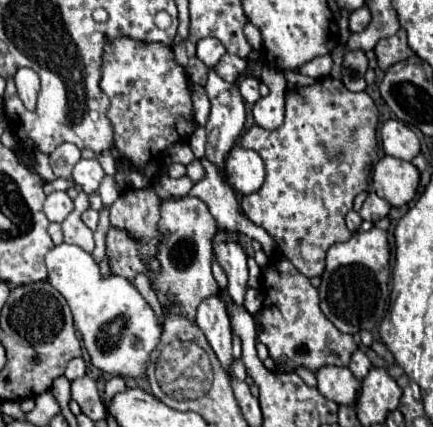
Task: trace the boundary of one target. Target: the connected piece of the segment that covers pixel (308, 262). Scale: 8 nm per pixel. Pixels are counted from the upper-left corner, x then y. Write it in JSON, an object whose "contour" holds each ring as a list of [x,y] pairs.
{"contour":[[[324,77],[310,87],[288,91],[286,119],[282,127],[266,131],[258,125],[252,125],[238,141],[240,147],[256,151],[266,165],[264,185],[260,191],[242,199],[242,211],[252,223],[264,227],[272,235],[284,257],[292,261],[292,265],[306,277],[318,277],[324,271],[324,259],[330,245],[348,241],[352,237],[346,229],[344,217],[352,209],[354,197],[368,185],[372,157],[378,151],[376,125],[378,109],[368,93],[352,93],[342,85],[342,81]]]}

